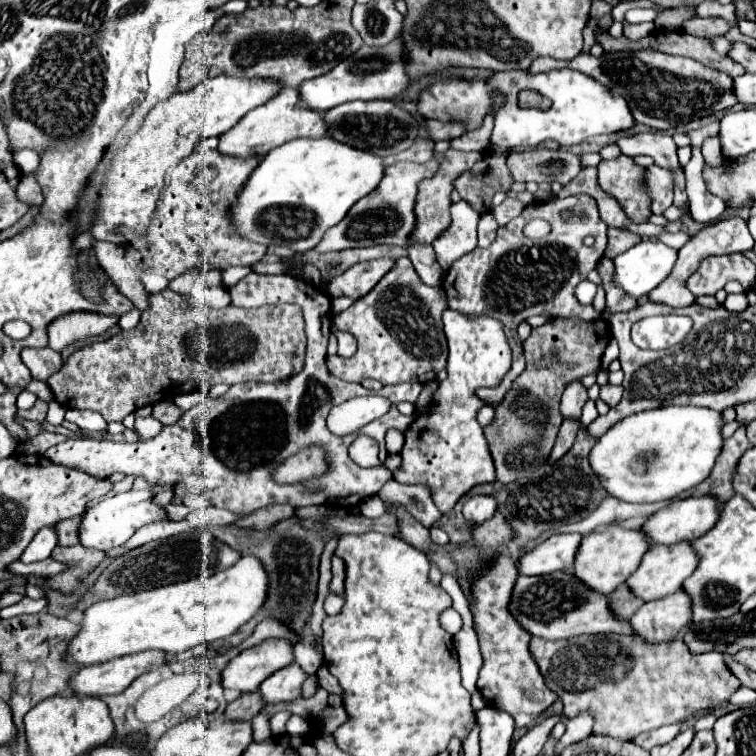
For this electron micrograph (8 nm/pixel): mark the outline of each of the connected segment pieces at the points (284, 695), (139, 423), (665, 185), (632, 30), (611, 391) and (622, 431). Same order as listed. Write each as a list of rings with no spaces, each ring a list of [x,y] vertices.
[[[291,663],[273,675],[269,675],[259,691],[265,699],[265,703],[281,703],[281,701],[293,701],[301,695],[301,685],[307,679],[307,673],[297,665]]]
[[[149,415],[149,417],[137,417],[135,429],[137,429],[137,433],[143,439],[151,439],[151,437],[155,437],[163,429],[163,425],[153,415]]]
[[[651,165],[645,169],[643,185],[647,189],[647,195],[651,199],[651,213],[661,215],[667,207],[673,203],[673,173],[667,173],[667,169]]]
[[[625,23],[625,37],[633,39],[633,41],[639,41],[643,39],[647,33],[655,31],[655,25],[653,23],[639,23],[639,25],[631,25],[631,23]]]
[[[603,385],[601,387],[601,399],[609,405],[609,407],[615,407],[619,401],[621,401],[621,393],[623,393],[623,387],[615,387],[615,385]]]
[[[667,405],[663,409],[641,411],[621,419],[603,437],[599,437],[597,445],[591,449],[589,461],[609,495],[629,503],[667,501],[679,497],[683,491],[699,485],[709,477],[715,459],[719,455],[719,449],[723,449],[721,429],[723,429],[723,413],[707,407]]]

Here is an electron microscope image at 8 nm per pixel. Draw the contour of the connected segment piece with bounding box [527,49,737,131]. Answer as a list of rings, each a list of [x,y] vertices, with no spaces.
[[[641,49],[641,51],[619,51],[619,53],[603,53],[601,57],[593,57],[593,55],[587,55],[587,53],[579,53],[575,59],[569,59],[569,61],[559,61],[559,59],[553,59],[553,57],[539,57],[531,63],[531,67],[527,69],[529,73],[539,73],[539,71],[549,71],[549,69],[563,69],[563,67],[569,67],[569,69],[575,69],[575,71],[581,71],[581,73],[587,73],[589,77],[595,77],[599,83],[607,85],[609,89],[615,89],[621,97],[627,99],[629,103],[629,109],[635,117],[637,123],[643,123],[651,129],[657,129],[657,131],[665,131],[665,129],[671,129],[671,127],[679,127],[679,125],[685,125],[691,121],[691,117],[695,119],[701,119],[701,117],[707,117],[711,113],[717,113],[717,111],[723,111],[723,109],[729,109],[733,105],[737,105],[735,101],[735,95],[731,93],[733,89],[733,79],[719,71],[719,69],[711,69],[707,65],[701,65],[693,59],[687,59],[687,57],[673,57],[673,55],[665,55],[661,51],[655,51],[655,49]]]

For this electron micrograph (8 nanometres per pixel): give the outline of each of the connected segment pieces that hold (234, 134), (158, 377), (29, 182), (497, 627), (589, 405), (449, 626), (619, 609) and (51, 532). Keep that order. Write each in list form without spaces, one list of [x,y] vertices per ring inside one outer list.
[[[295,87],[281,89],[265,105],[249,111],[233,129],[229,129],[223,137],[219,137],[219,151],[233,157],[247,157],[257,155],[263,157],[271,149],[293,141],[297,137],[325,137],[327,125],[323,125],[321,113],[311,113],[311,109],[299,109],[299,93]]]
[[[165,289],[161,293],[149,295],[149,307],[143,311],[137,327],[129,331],[119,331],[119,335],[111,339],[77,349],[61,367],[59,375],[63,377],[51,375],[47,379],[47,385],[51,387],[55,401],[65,409],[91,409],[101,413],[105,421],[123,421],[125,415],[133,413],[143,405],[153,405],[157,401],[171,399],[175,395],[191,391],[209,393],[209,389],[219,383],[235,385],[245,381],[269,383],[269,381],[287,379],[299,373],[299,369],[303,369],[303,359],[305,359],[303,315],[297,305],[287,305],[287,303],[263,305],[259,309],[237,309],[235,305],[227,305],[223,309],[213,309],[213,315],[209,315],[209,311],[191,307],[187,297],[173,293],[171,289]]]
[[[33,173],[31,175],[25,175],[19,185],[17,185],[17,197],[23,199],[29,207],[35,207],[35,205],[41,205],[43,203],[43,195],[41,195],[41,187],[37,185]]]
[[[509,555],[495,557],[495,563],[487,567],[487,571],[483,571],[473,583],[475,603],[471,613],[483,653],[483,669],[479,673],[477,687],[489,705],[511,713],[515,725],[525,727],[533,723],[557,699],[557,695],[545,685],[543,675],[531,657],[531,635],[515,621],[515,617],[511,617],[511,611],[507,611],[507,605],[511,603],[511,589],[515,587],[517,577],[517,565]]]
[[[589,399],[589,401],[583,405],[581,425],[583,425],[583,427],[587,427],[591,421],[595,421],[595,419],[597,419],[597,415],[599,415],[599,413],[597,413],[597,409],[595,409],[595,401],[591,401],[591,399]]]
[[[447,609],[441,613],[441,627],[445,631],[449,631],[451,635],[459,633],[461,627],[463,627],[463,621],[461,621],[461,615],[455,611],[455,609]]]
[[[625,583],[619,585],[619,587],[611,593],[609,601],[611,601],[611,607],[615,609],[617,617],[623,617],[623,619],[625,619],[625,617],[631,619],[631,615],[635,613],[635,609],[639,609],[639,605],[643,605],[643,601],[641,601],[641,599],[635,599],[635,595],[631,593],[631,589],[627,589]]]
[[[47,525],[43,527],[33,541],[29,543],[29,547],[25,549],[25,553],[21,555],[23,563],[33,563],[33,561],[41,561],[47,559],[51,555],[51,551],[57,545],[57,537],[55,537],[55,525]]]

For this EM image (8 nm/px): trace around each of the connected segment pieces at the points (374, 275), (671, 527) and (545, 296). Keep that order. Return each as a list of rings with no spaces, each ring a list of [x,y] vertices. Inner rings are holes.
[[[385,257],[375,259],[375,261],[367,261],[367,263],[357,263],[353,267],[349,267],[345,273],[341,273],[339,277],[335,277],[327,285],[327,291],[333,299],[347,295],[355,301],[355,299],[363,297],[365,293],[369,293],[369,289],[375,287],[379,283],[379,279],[383,275],[387,275],[393,265],[395,265],[395,261],[385,259]]]
[[[701,495],[701,497],[687,497],[673,501],[671,505],[657,511],[641,529],[649,535],[653,543],[673,545],[679,541],[693,541],[701,537],[703,533],[713,529],[717,521],[719,521],[719,499],[713,495]]]
[[[573,195],[567,199],[553,201],[533,201],[525,207],[525,211],[513,219],[509,225],[497,231],[497,239],[489,249],[475,249],[463,255],[453,267],[447,271],[443,279],[443,289],[449,297],[449,307],[461,313],[475,315],[491,315],[505,325],[505,333],[509,337],[513,349],[513,365],[501,384],[489,392],[486,388],[476,390],[476,395],[489,405],[497,405],[511,389],[513,379],[525,369],[525,357],[521,355],[521,341],[517,337],[517,325],[531,315],[553,315],[553,317],[581,317],[581,319],[599,319],[601,315],[593,309],[593,305],[579,305],[575,299],[575,285],[587,279],[587,273],[595,269],[601,261],[607,247],[607,225],[601,221],[597,211],[597,201],[589,195]],[[563,209],[571,209],[575,213],[571,219],[563,219]],[[531,219],[545,219],[551,223],[553,231],[549,237],[531,241],[523,235],[523,227]],[[585,235],[593,235],[595,243],[587,247],[583,243]]]

